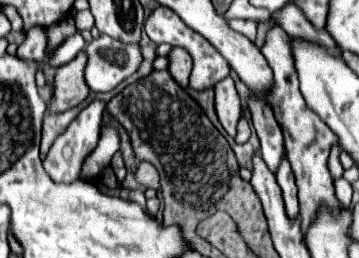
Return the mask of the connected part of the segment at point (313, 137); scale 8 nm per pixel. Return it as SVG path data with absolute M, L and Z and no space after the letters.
M274 25L268 31L262 53L274 71L274 87L266 103L274 109L274 115L284 131L286 155L288 155L288 161L292 165L296 185L298 185L302 231L306 231L322 203L326 203L328 207L342 207L334 195L334 181L328 171L328 155L330 155L332 145L338 143L338 139L336 139L336 133L312 109L306 107L306 101L298 89L296 65L294 65L294 55L292 55L292 37L280 31L280 25Z

